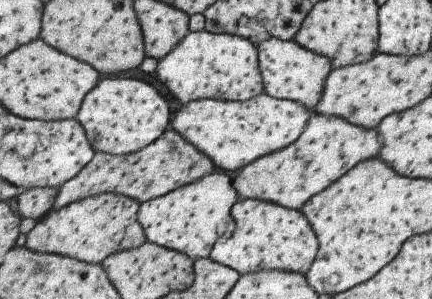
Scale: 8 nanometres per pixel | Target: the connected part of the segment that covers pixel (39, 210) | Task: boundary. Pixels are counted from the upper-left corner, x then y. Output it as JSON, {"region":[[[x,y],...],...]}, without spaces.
{"region":[[[51,187],[25,190],[17,197],[18,214],[22,218],[40,220],[53,209],[58,190]]]}

